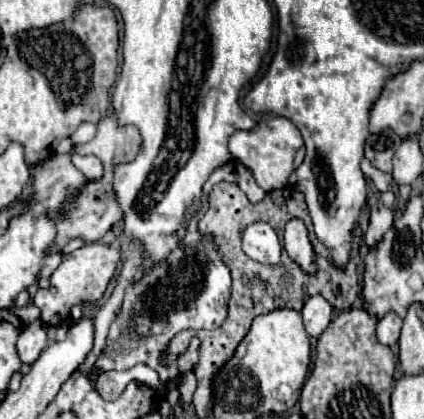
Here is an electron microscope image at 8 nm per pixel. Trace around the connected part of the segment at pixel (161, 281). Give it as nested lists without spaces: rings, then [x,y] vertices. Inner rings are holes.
[[[230,160],[222,168],[214,170],[202,190],[202,204],[191,217],[186,228],[186,236],[178,244],[174,252],[170,252],[168,260],[164,260],[158,268],[154,268],[148,276],[138,280],[132,288],[126,290],[122,312],[112,322],[108,344],[102,356],[96,362],[96,370],[126,370],[136,366],[138,362],[154,368],[162,378],[172,378],[172,368],[166,366],[166,354],[172,338],[182,330],[202,330],[202,328],[218,328],[228,314],[228,298],[232,288],[230,270],[222,264],[216,248],[210,244],[208,236],[198,232],[198,223],[208,209],[209,194],[216,182],[232,182],[238,184],[240,190],[256,204],[264,198],[264,190],[252,182],[252,174],[244,164]]]

